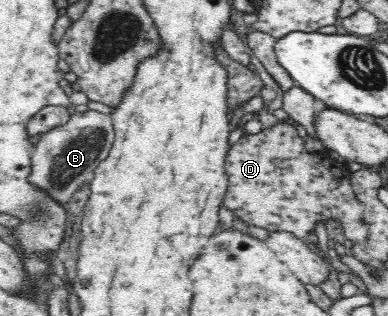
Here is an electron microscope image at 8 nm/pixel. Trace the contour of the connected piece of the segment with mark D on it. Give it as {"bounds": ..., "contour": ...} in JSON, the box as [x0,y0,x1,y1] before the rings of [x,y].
{"bounds":[223,123,369,244],"contour":[[[276,123],[254,135],[244,133],[237,143],[230,146],[225,171],[229,184],[223,205],[249,225],[262,227],[269,232],[288,232],[304,240],[309,233],[315,231],[318,222],[336,219],[346,239],[353,243],[367,244],[369,223],[364,222],[364,205],[353,190],[350,172],[334,166],[324,152],[307,151],[304,139],[292,124]]]}

